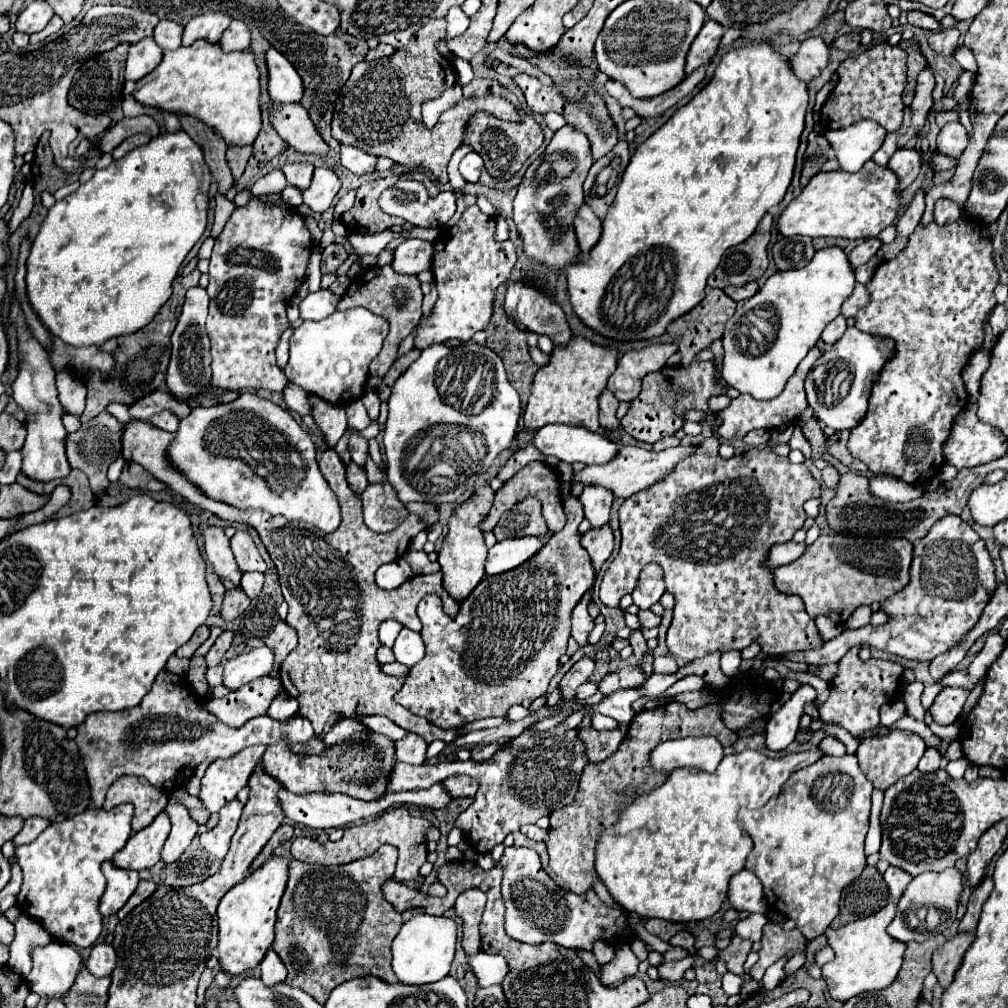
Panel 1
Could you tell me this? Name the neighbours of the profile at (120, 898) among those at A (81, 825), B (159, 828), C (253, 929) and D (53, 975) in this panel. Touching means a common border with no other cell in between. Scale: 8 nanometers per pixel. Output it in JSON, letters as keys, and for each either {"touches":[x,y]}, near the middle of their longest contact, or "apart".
{"A":{"touches":[104,889]},"B":{"touches":[122,867]},"C":"apart","D":"apart"}

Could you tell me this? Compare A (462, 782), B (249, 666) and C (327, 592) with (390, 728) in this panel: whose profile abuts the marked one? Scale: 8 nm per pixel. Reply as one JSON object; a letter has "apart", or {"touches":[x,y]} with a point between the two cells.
{"A":"apart","B":"apart","C":{"touches":[388,718]}}

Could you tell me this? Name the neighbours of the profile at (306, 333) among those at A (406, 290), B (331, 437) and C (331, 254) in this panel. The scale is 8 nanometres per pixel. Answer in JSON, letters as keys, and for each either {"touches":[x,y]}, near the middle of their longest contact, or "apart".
{"A":{"touches":[378,316]},"B":{"touches":[325,402]},"C":"apart"}

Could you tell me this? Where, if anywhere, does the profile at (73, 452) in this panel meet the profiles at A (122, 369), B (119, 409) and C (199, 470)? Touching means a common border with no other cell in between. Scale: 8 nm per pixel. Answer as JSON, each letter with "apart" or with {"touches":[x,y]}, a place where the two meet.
{"A":{"touches":[93,418]},"B":{"touches":[114,416]},"C":"apart"}

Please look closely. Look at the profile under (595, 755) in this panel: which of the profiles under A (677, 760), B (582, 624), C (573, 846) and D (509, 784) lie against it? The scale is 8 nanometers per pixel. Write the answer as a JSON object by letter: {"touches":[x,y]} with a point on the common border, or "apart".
{"A":"apart","B":"apart","C":{"touches":[609,756]},"D":{"touches":[582,744]}}

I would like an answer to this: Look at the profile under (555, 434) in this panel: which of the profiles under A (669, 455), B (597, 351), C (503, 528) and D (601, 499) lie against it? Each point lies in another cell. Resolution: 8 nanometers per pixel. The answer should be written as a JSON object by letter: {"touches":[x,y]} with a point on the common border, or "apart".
{"A":{"touches":[606,462]},"B":{"touches":[569,425]},"C":"apart","D":"apart"}

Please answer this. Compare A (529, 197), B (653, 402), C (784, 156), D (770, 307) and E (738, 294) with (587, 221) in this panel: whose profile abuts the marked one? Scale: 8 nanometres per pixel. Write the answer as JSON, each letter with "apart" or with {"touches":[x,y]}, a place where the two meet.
{"A":{"touches":[576,233]},"B":"apart","C":{"touches":[597,242]},"D":"apart","E":"apart"}

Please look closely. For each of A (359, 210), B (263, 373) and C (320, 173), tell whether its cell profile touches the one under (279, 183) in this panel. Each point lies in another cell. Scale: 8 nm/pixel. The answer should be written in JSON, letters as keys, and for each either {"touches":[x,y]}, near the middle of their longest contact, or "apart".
{"A":"apart","B":{"touches":[266,194]},"C":"apart"}

